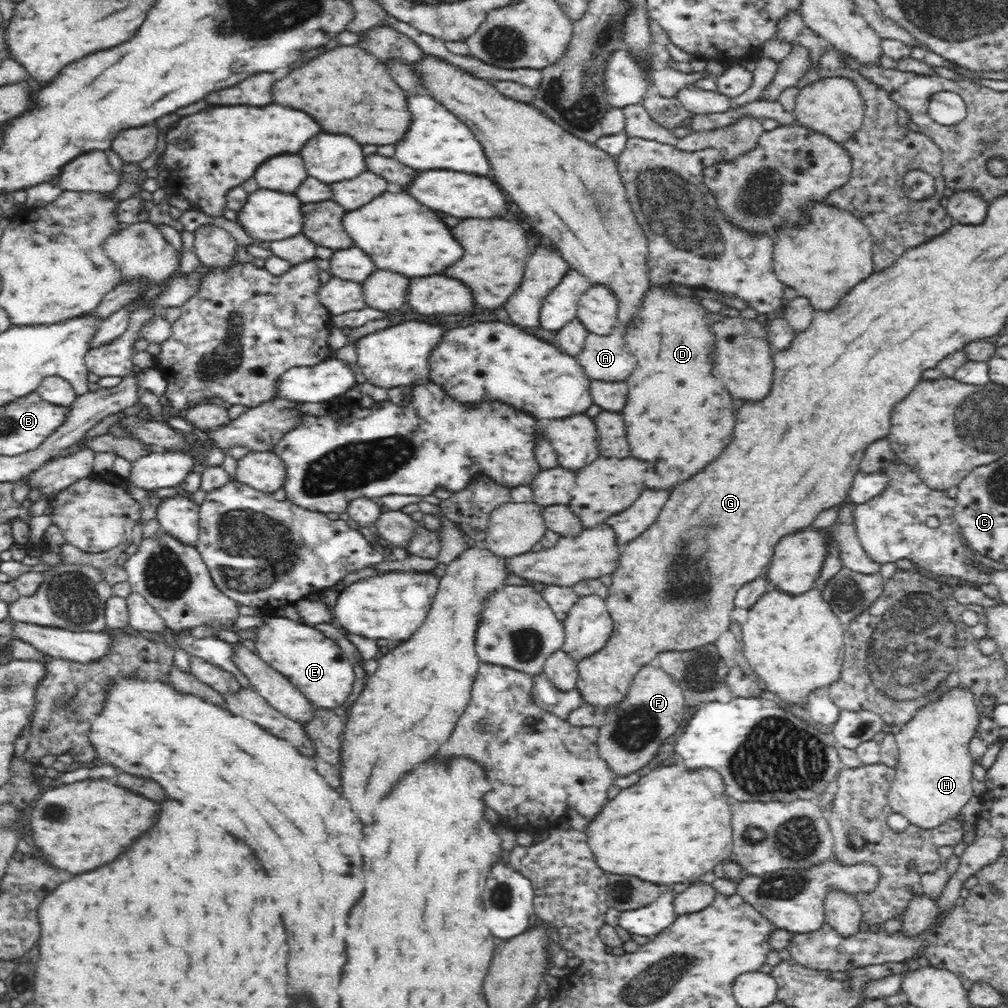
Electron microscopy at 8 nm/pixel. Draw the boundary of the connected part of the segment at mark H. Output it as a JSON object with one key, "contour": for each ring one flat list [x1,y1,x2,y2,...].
{"contour":[[956,688,948,692,938,704,918,708,914,716,912,721,901,725,900,731,894,734,899,753,887,801,892,813,902,815,910,825,918,829,933,830,946,820,956,819,966,802,970,802,970,798,974,796,972,782,975,762,970,754,969,744,978,728,978,711,971,694]]}

